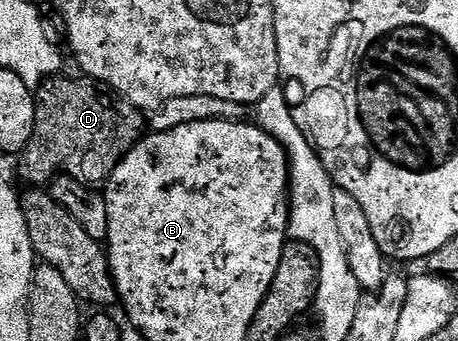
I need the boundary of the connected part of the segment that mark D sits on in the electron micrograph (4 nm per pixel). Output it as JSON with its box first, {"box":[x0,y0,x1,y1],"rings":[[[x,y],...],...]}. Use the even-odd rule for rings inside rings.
{"box":[16,75,147,187],"rings":[[[58,75],[42,80],[41,86],[36,86],[35,100],[37,102],[37,110],[35,111],[35,127],[33,128],[33,134],[31,139],[27,143],[27,147],[16,158],[17,161],[17,173],[26,181],[26,186],[29,187],[45,187],[52,182],[53,178],[58,174],[74,177],[79,183],[88,185],[90,187],[100,186],[102,183],[108,182],[109,177],[115,171],[115,167],[121,162],[125,156],[129,154],[134,147],[141,142],[141,138],[146,136],[147,133],[147,117],[142,110],[136,109],[130,101],[125,100],[123,97],[117,96],[112,89],[84,76],[76,75],[77,77],[65,77],[66,75]]]}

